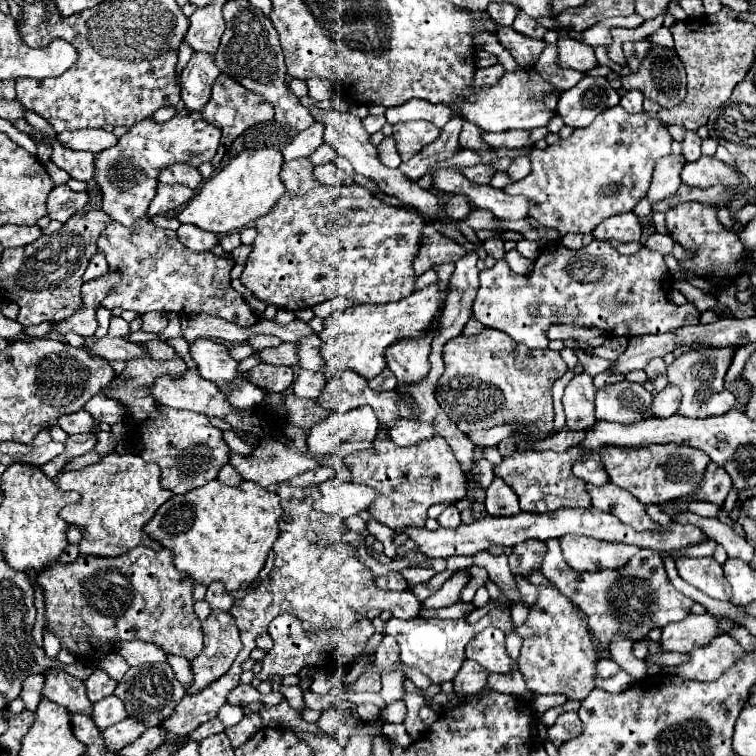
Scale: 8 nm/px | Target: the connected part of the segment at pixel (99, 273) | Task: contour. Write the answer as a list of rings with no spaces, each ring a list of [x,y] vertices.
[[[97,253],[97,255],[93,257],[93,261],[89,263],[89,269],[85,271],[83,283],[91,281],[91,279],[99,279],[99,277],[103,277],[107,271],[109,271],[109,267],[107,267],[107,261],[103,259],[103,255],[101,255],[101,253]]]

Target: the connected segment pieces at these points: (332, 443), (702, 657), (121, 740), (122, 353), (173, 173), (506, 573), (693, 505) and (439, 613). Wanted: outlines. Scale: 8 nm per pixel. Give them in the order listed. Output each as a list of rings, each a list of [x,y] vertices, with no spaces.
[[[369,407],[353,409],[349,413],[331,413],[327,419],[313,425],[307,435],[307,449],[313,455],[339,453],[365,449],[373,443],[379,421]]]
[[[717,635],[709,645],[689,653],[689,663],[683,663],[673,669],[675,675],[683,679],[697,681],[715,681],[731,669],[739,659],[745,657],[745,649],[731,635]]]
[[[125,719],[125,721],[121,721],[121,723],[117,723],[117,725],[109,727],[109,729],[105,729],[101,735],[103,735],[105,747],[115,753],[115,751],[123,749],[125,745],[133,743],[133,739],[137,739],[143,731],[145,729],[141,729],[141,725],[137,725],[135,721]]]
[[[85,337],[85,343],[83,347],[91,353],[91,355],[97,355],[97,357],[103,357],[103,359],[121,359],[121,361],[131,361],[133,357],[143,357],[147,355],[147,351],[137,345],[137,343],[131,343],[123,337]]]
[[[171,165],[169,169],[163,169],[159,173],[159,181],[161,183],[169,183],[169,185],[185,185],[189,189],[195,189],[201,183],[201,173],[197,171],[197,167],[191,165]]]
[[[487,551],[485,553],[477,553],[475,555],[475,565],[481,565],[489,571],[489,577],[497,583],[497,587],[503,591],[503,595],[511,601],[511,603],[523,603],[521,595],[517,591],[517,583],[515,577],[511,575],[511,569],[507,565],[507,557],[499,555],[493,557]]]
[[[689,501],[687,509],[695,515],[701,515],[701,517],[717,517],[719,505],[713,505],[713,503],[707,503],[707,501]]]
[[[458,602],[450,607],[441,609],[421,609],[417,617],[420,618],[441,618],[441,619],[459,619],[474,610],[472,602]]]

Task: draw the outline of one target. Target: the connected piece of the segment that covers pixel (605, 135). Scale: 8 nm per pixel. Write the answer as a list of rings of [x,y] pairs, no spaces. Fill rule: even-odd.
[[[615,105],[613,109],[605,109],[605,113],[601,113],[593,121],[593,125],[585,129],[575,129],[569,139],[559,139],[557,143],[545,149],[533,149],[529,153],[531,173],[513,185],[507,185],[505,191],[509,195],[527,197],[529,217],[539,221],[547,229],[559,231],[561,237],[577,231],[591,233],[601,221],[613,215],[629,213],[647,195],[655,161],[669,153],[671,153],[671,135],[659,119],[645,113],[631,115],[621,105]]]

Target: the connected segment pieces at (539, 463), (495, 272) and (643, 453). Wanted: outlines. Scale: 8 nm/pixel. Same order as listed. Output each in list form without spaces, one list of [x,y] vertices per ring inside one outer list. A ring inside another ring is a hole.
[[[571,449],[567,453],[557,451],[521,451],[503,457],[499,465],[493,467],[495,477],[503,479],[519,497],[521,511],[529,513],[549,513],[565,507],[591,507],[591,495],[585,489],[585,481],[573,475],[573,463],[581,453]],[[565,481],[565,485],[561,485]]]
[[[591,241],[587,247],[573,251],[563,247],[561,243],[551,243],[543,249],[539,259],[535,261],[535,269],[529,277],[517,275],[509,269],[505,259],[499,259],[495,267],[483,269],[479,273],[479,289],[473,301],[473,315],[485,327],[493,327],[505,331],[513,341],[523,343],[527,347],[547,347],[545,331],[554,324],[575,325],[575,327],[589,327],[601,329],[605,335],[611,337],[637,337],[645,333],[667,333],[675,331],[685,325],[699,324],[701,313],[695,305],[675,305],[667,299],[669,283],[673,277],[663,261],[661,253],[651,249],[639,249],[637,255],[625,257],[617,253],[609,243]]]
[[[665,443],[665,445],[647,445],[641,449],[629,449],[629,447],[617,447],[617,445],[603,445],[597,449],[587,449],[587,453],[601,455],[601,461],[611,477],[611,481],[629,491],[635,499],[639,499],[645,505],[659,505],[663,501],[691,495],[693,489],[703,481],[705,469],[709,465],[709,455],[705,455],[701,449],[689,447],[689,445],[677,445],[677,443]]]

